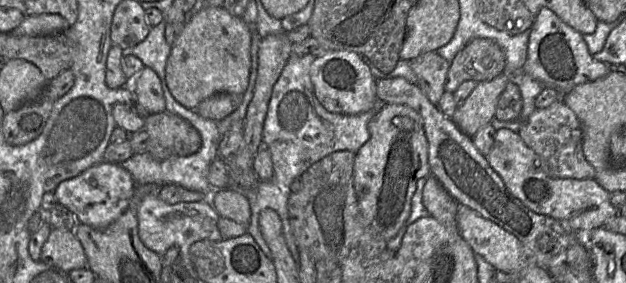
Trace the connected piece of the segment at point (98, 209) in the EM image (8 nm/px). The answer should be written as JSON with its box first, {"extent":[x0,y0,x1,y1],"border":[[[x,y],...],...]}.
{"extent":[54,160,136,229],"border":[[[103,160],[79,175],[60,182],[54,190],[57,203],[64,205],[76,217],[78,223],[104,229],[117,220],[127,209],[136,184],[131,173],[120,163]]]}

